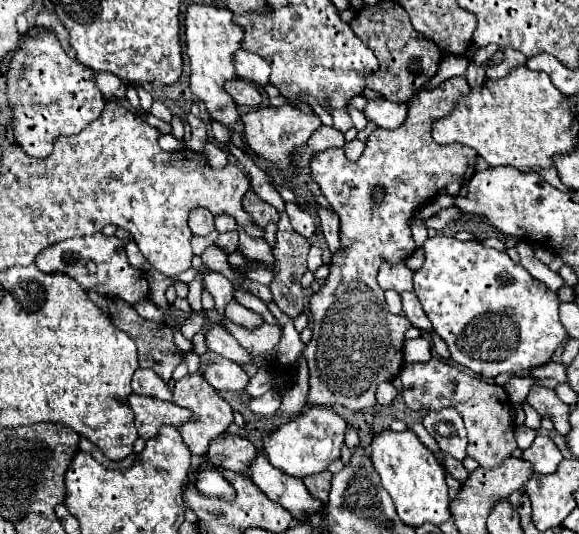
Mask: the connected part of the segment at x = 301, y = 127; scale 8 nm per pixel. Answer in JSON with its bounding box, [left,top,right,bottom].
[241,106,321,180]

